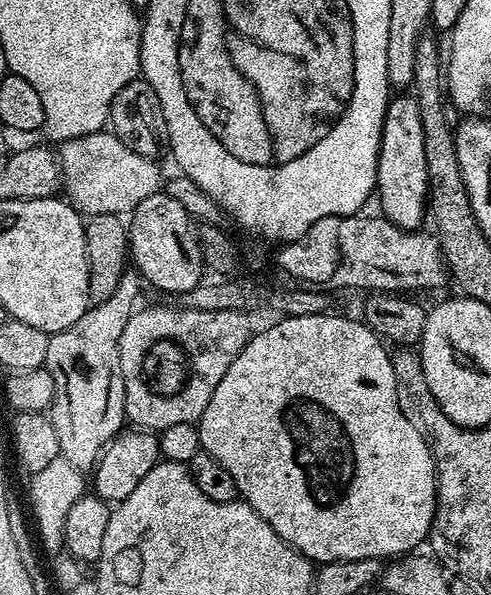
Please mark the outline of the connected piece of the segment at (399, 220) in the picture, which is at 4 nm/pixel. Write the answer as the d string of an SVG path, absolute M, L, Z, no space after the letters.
M395 96L388 101L381 132L377 160L377 202L382 217L402 230L418 230L429 210L427 165L425 164L425 128L421 128L419 103L411 96Z

